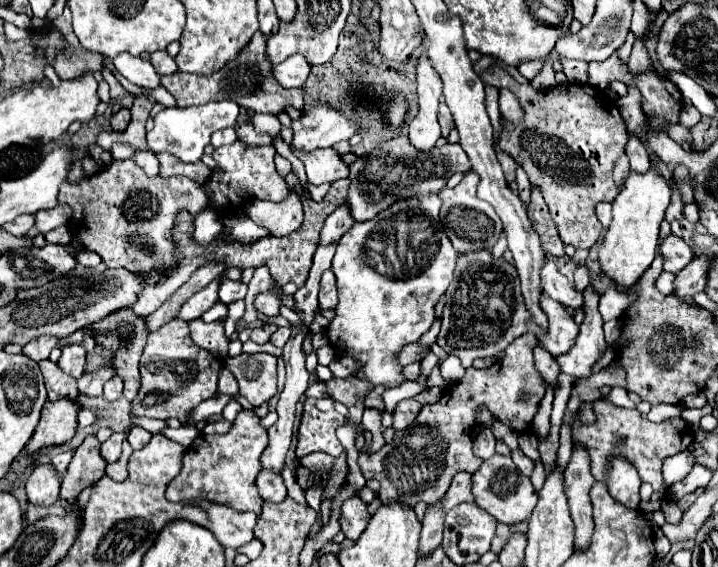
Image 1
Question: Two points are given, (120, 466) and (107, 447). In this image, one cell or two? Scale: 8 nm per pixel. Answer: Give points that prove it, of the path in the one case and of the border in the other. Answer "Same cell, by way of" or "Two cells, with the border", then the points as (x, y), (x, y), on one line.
Two cells, with the border (107, 466), (114, 464), (115, 462), (117, 462), (117, 460), (119, 460), (122, 454), (122, 443), (123, 440), (126, 439)

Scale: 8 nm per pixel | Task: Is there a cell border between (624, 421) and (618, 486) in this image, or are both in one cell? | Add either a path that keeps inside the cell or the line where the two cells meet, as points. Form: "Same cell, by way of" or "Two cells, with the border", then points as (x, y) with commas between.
Two cells, with the border (604, 483), (607, 475), (608, 459), (614, 455), (624, 456), (627, 460), (630, 460), (635, 465), (635, 468), (637, 468), (642, 483)

